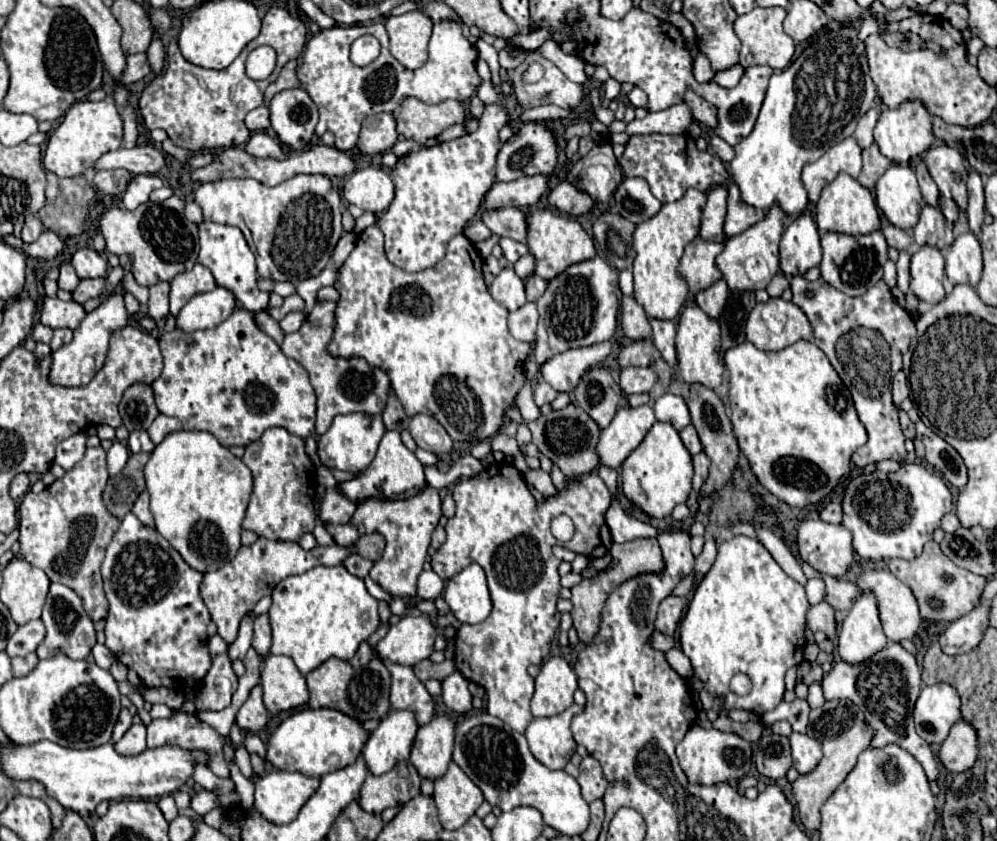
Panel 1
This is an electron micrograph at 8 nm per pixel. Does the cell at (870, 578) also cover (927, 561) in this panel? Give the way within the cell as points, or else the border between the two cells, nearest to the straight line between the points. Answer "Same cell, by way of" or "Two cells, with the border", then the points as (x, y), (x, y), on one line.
Two cells, with the border (884, 566), (891, 570), (891, 573), (905, 583), (907, 587), (911, 588), (915, 599), (917, 599), (924, 623)

